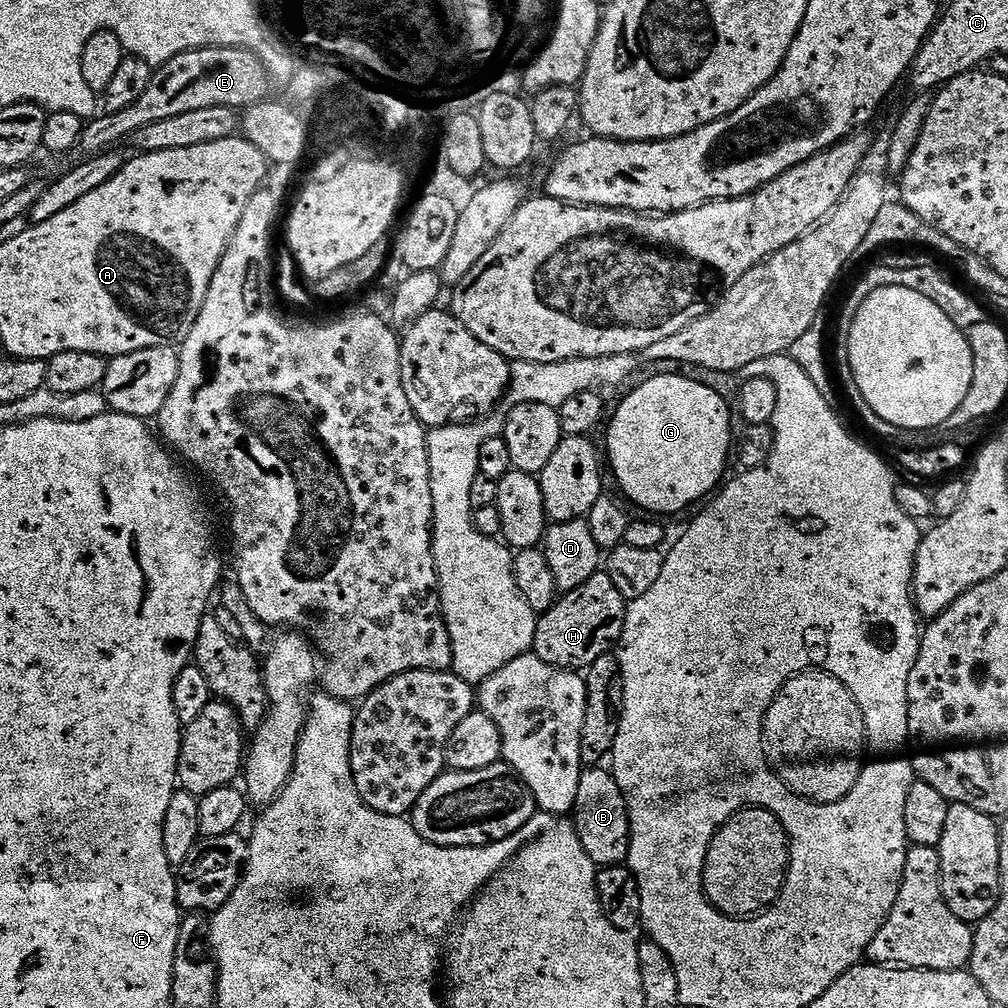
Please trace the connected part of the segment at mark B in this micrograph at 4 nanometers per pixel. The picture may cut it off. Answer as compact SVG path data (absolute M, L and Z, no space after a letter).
M588 766L580 773L578 794L574 809L576 833L590 858L600 868L620 866L627 861L630 846L630 822L626 798L612 776L604 766Z

